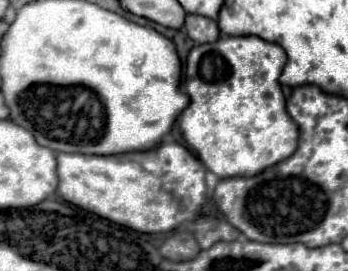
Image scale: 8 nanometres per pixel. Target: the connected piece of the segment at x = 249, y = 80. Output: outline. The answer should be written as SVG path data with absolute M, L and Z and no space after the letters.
M222 36L222 38L220 38L220 40L218 40L218 42L214 42L214 44L200 44L200 46L194 46L194 48L192 48L192 50L190 50L190 54L188 54L188 60L186 60L186 70L184 70L184 90L186 90L186 92L188 92L188 94L190 94L190 98L192 98L192 104L190 104L190 106L188 106L188 108L186 108L186 110L184 110L184 112L182 112L182 114L180 114L180 118L178 118L178 126L180 126L180 130L182 130L182 136L184 136L184 140L186 140L186 142L188 142L188 146L190 146L190 148L192 148L192 150L194 150L194 154L196 154L196 156L198 156L198 158L200 158L200 160L202 160L202 164L204 164L204 166L206 166L206 178L207 178L207 179L206 179L206 180L207 180L207 196L208 196L208 200L210 200L210 207L211 207L211 208L212 208L212 210L216 210L216 212L218 212L218 216L220 216L220 218L223 218L223 216L222 216L222 214L221 214L221 212L220 212L220 210L219 210L219 211L217 211L217 209L216 209L216 208L214 208L214 207L213 207L213 202L212 202L212 196L213 196L213 194L214 194L214 190L215 190L215 188L216 188L216 186L217 186L217 184L218 184L218 182L219 182L219 181L220 181L220 180L222 180L222 179L224 179L224 178L234 178L234 176L256 176L256 174L258 174L258 172L264 172L264 170L266 170L266 168L270 168L270 166L274 166L274 164L278 164L278 162L282 162L282 160L286 160L286 158L290 158L290 156L292 156L292 154L294 154L294 152L296 152L296 148L298 148L298 124L296 124L296 122L294 122L294 120L292 120L292 118L290 118L290 114L288 114L288 112L286 112L286 98L284 98L284 94L282 94L282 88L280 88L280 82L278 82L278 78L280 78L280 74L282 74L282 68L284 68L284 64L286 64L286 54L284 54L284 52L282 52L282 48L278 48L278 44L270 44L270 42L266 42L266 40L262 40L262 38L256 38L256 36L244 36L244 38L238 38L238 36Z

